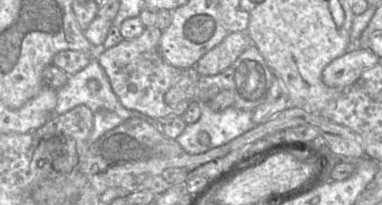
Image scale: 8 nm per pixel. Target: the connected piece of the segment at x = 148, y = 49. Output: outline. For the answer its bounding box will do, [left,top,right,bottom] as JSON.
[97,27,196,118]

